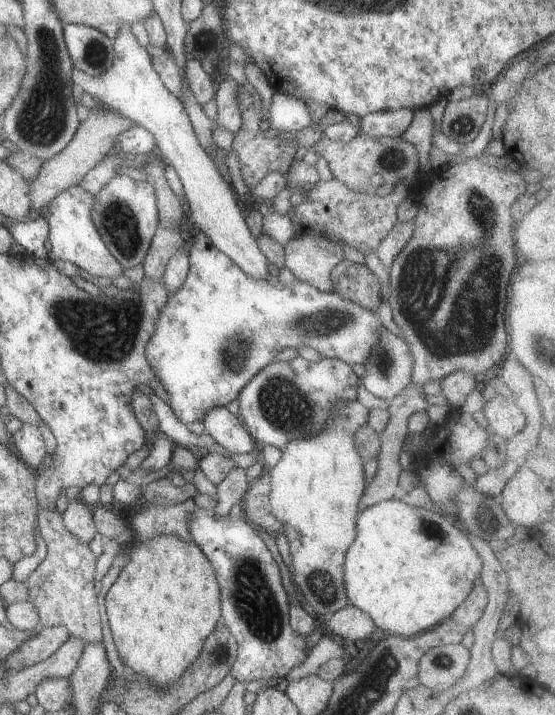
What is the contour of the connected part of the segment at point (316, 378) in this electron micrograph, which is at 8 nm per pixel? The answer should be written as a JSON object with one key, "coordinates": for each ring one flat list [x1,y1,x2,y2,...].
{"coordinates":[[299,355,288,362,274,361,260,370,238,395,241,419,256,444,274,446,283,451,294,438,308,438,320,434,338,400,357,400,358,379,351,366,340,360,322,357,318,362,310,362]]}

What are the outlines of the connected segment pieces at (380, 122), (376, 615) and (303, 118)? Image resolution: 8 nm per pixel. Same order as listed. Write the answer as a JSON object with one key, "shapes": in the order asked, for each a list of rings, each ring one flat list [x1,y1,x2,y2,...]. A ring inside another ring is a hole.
{"shapes":[[[408,108,374,112,364,118,363,123,369,136,402,137,414,119,414,112,415,110,408,110]],[[397,498,383,501,375,506,369,507,363,512,359,512,356,526,356,540,346,552,344,560,344,588,346,596,350,600,352,606,356,606,358,610,362,610,364,614,368,614,372,622,377,628,388,632,390,635,399,635,402,637,415,637,420,633,424,633,429,629,435,628,442,620,453,614,462,602,468,598,468,594,474,588,474,582,477,582,482,573,482,560,478,556,478,552,474,550,474,546,470,543,468,533,459,526,455,519,449,516,442,516,434,511,425,508,413,507]],[[276,91,270,104,268,125,276,132,298,132,312,125,312,118,303,100]]]}

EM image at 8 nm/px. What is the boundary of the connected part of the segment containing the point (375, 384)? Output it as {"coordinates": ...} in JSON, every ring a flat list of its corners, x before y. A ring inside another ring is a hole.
{"coordinates":[[378,328,378,344,372,346,370,360,364,364,362,384,372,397,393,399,411,383,412,354,408,344,388,328]]}

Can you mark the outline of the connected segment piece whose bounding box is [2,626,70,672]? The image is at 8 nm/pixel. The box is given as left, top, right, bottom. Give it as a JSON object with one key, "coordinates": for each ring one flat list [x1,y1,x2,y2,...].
{"coordinates":[[64,626,39,629,18,650,6,657,2,666,12,672,18,672,43,662,69,638,68,630]]}

